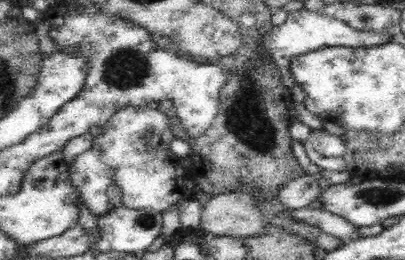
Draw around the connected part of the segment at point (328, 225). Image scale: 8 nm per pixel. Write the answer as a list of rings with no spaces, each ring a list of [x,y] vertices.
[[[303,207],[284,211],[284,216],[294,216],[298,220],[304,220],[308,224],[316,224],[327,234],[333,235],[343,242],[352,241],[360,237],[358,226],[350,220],[336,215],[336,212],[330,212],[324,208],[312,209],[312,207]]]

